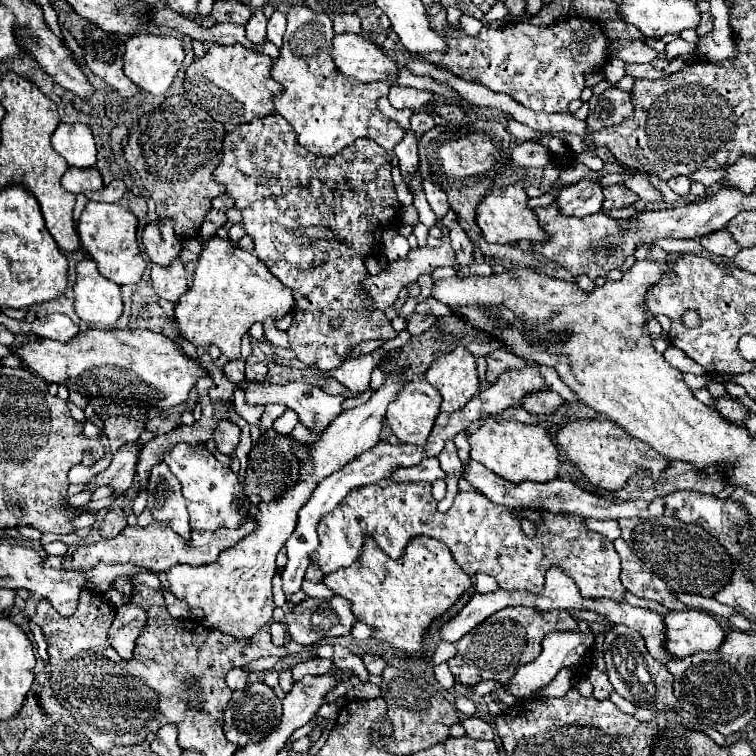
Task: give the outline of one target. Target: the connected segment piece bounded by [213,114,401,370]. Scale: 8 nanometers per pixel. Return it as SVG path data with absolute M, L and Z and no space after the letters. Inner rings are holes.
M269 114L267 118L241 124L233 132L225 134L223 160L213 172L213 178L227 188L229 196L235 198L235 204L243 214L245 230L255 242L257 258L271 270L273 276L277 276L285 286L293 290L295 310L293 324L287 334L291 350L301 362L313 364L319 370L335 370L349 358L351 348L359 342L391 340L397 336L385 312L369 310L371 300L359 294L361 282L369 276L365 258L377 252L377 244L385 230L383 224L397 224L401 212L401 204L397 202L397 194L391 182L391 158L385 148L379 148L379 144L373 140L359 138L355 144L343 148L343 152L319 158L307 152L295 140L295 132L279 114ZM313 224L331 228L345 240L345 244L299 238L289 230L309 228ZM331 320L339 320L341 326L333 328Z

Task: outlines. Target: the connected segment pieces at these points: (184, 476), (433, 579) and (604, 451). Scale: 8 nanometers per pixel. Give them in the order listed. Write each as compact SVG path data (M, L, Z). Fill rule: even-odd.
M179 442L175 448L171 448L163 462L169 466L169 470L177 476L177 480L183 486L183 496L187 500L189 510L189 524L191 530L217 530L217 528L239 528L243 520L249 516L249 502L245 498L245 492L241 488L241 482L235 472L231 472L229 466L221 464L203 444L185 444ZM235 500L241 500L243 504L235 504Z
M369 538L363 556L349 568L325 576L325 586L351 602L357 620L373 626L373 638L399 650L417 652L435 618L445 614L469 588L471 578L455 564L449 548L433 538L413 538L399 560L385 556Z
M577 420L577 422L571 422L563 430L557 432L557 444L565 450L565 454L569 456L569 460L579 466L579 470L587 476L587 480L593 486L603 488L603 490L611 490L611 492L623 488L631 476L641 474L641 472L647 472L649 476L655 476L655 480L659 480L659 476L663 474L663 468L667 468L667 464L671 464L667 458L659 456L647 444L643 444L643 442L627 436L623 432L623 428L619 428L617 424L611 424L611 420Z

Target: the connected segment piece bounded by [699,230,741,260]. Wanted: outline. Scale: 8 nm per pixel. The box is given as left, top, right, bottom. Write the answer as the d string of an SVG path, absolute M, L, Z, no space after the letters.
M719 230L719 232L711 234L711 236L703 236L699 242L707 252L723 256L723 258L729 258L729 260L733 260L735 254L741 250L739 244L735 244L735 240L725 230Z

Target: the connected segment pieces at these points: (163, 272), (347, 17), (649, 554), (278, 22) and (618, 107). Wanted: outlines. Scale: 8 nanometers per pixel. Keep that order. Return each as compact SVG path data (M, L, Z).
M179 260L173 262L169 268L155 264L151 270L151 282L153 282L157 296L163 300L169 300L173 304L177 304L181 294L185 294L189 288L183 264Z
M337 14L337 16L333 16L333 32L335 34L345 34L345 32L363 34L361 24L359 24L359 16L357 14Z
M631 518L631 520L617 520L621 528L621 538L627 546L655 572L669 590L673 592L689 592L699 596L715 596L729 580L733 572L731 556L727 550L711 536L707 530L699 528L697 524L683 524L675 518Z
M275 10L275 14L269 18L269 26L267 26L267 40L273 42L275 46L281 46L281 38L285 32L285 14Z
M609 88L599 96L591 96L589 100L589 116L587 116L587 130L595 132L607 126L621 124L625 118L633 114L633 104L629 100L629 92L619 88Z

